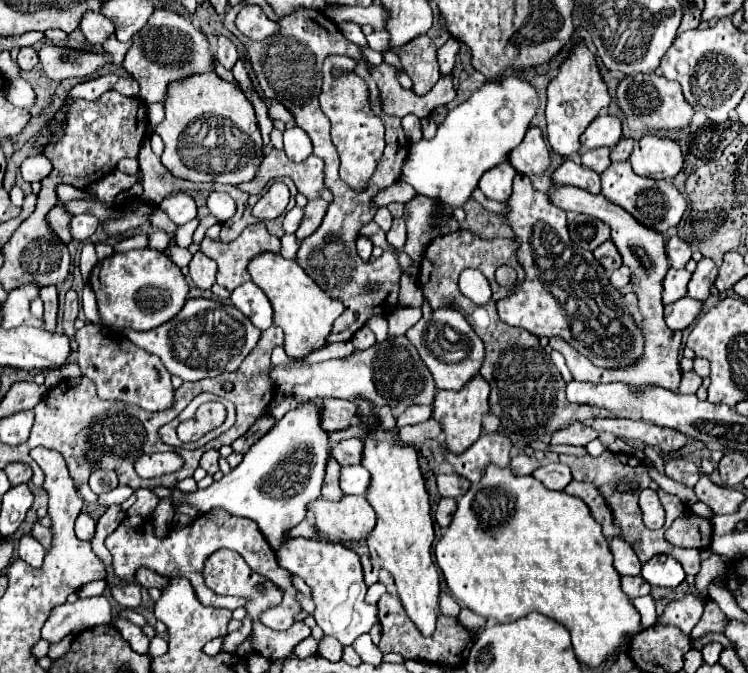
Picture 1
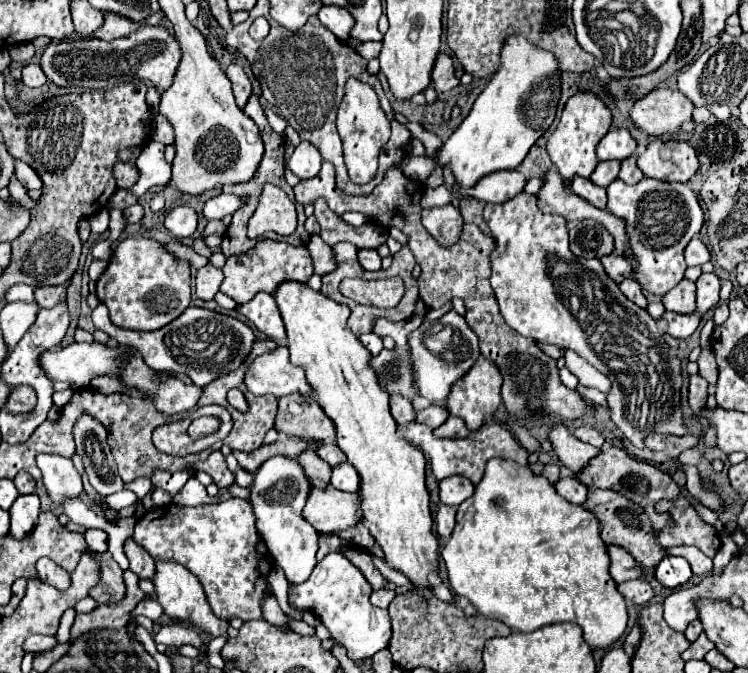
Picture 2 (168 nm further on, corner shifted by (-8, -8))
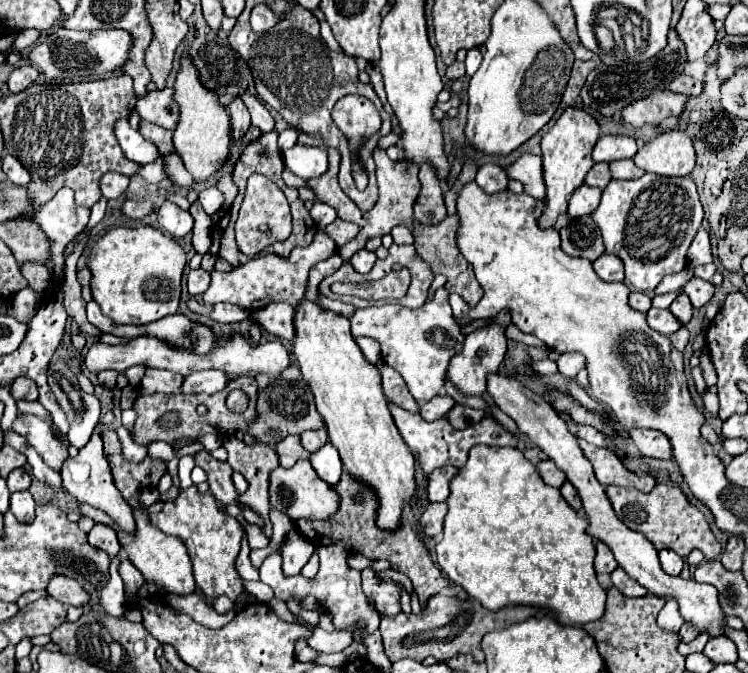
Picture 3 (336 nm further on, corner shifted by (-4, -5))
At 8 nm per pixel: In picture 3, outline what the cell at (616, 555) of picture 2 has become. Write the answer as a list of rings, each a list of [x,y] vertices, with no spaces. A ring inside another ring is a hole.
[[[596,542],[596,560],[594,560],[594,568],[596,568],[596,574],[610,574],[614,572],[618,566],[612,550],[604,544],[604,542]]]

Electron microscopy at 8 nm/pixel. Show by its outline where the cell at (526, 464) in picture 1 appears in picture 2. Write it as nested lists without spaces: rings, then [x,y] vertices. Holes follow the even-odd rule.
[[[548,463],[548,465],[544,465],[540,471],[536,471],[536,475],[542,475],[542,477],[546,477],[550,483],[556,483],[556,481],[560,479],[560,467],[554,465],[554,463]]]

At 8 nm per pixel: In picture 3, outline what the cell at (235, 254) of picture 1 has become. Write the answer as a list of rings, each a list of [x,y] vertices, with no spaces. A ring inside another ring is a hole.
[[[318,228],[314,242],[308,248],[294,248],[290,258],[280,258],[274,254],[256,256],[248,260],[246,264],[242,264],[240,268],[232,268],[230,272],[212,272],[212,284],[202,294],[202,300],[206,304],[230,302],[250,312],[260,310],[270,302],[288,302],[296,306],[300,304],[300,300],[304,300],[304,290],[306,290],[310,268],[322,260],[328,260],[336,252],[338,252],[336,242],[326,234],[324,228]]]

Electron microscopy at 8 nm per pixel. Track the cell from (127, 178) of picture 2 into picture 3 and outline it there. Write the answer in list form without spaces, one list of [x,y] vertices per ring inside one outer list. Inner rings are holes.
[[[108,172],[100,178],[100,190],[102,190],[102,196],[108,198],[108,200],[114,200],[114,198],[120,198],[126,188],[128,188],[128,182],[130,178],[124,176],[124,174],[118,174],[118,172]]]

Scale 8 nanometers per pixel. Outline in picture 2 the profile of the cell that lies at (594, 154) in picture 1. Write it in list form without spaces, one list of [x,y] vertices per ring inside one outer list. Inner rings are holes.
[[[600,161],[594,173],[590,175],[590,181],[594,181],[600,187],[608,187],[618,177],[618,169],[620,169],[620,161]]]

